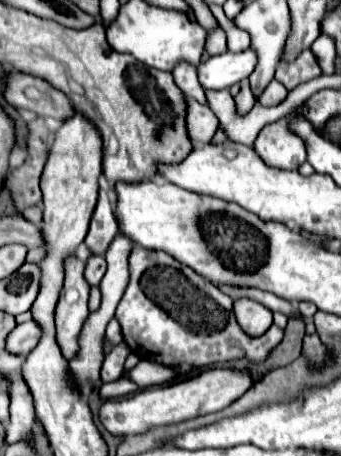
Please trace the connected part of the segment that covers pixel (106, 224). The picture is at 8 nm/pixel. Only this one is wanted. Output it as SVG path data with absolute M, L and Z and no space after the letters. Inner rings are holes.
M101 176L101 184L99 184L99 200L89 224L89 232L85 236L85 244L93 254L103 254L109 244L113 242L115 234L117 234L117 224L115 224L115 216L113 216L113 206L109 200L109 186L107 180Z

